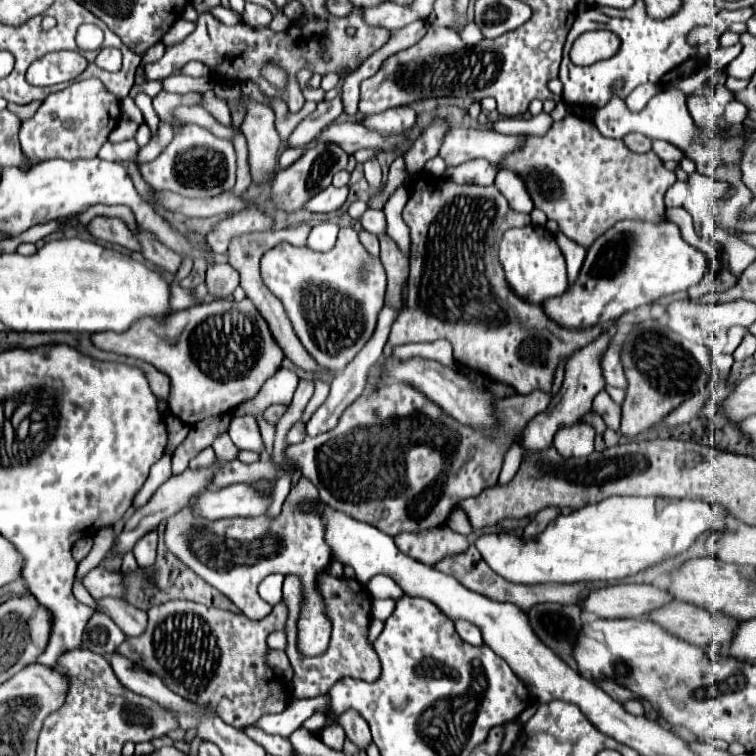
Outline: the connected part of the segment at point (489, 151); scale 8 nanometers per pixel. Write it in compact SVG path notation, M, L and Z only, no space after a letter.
M453 126L441 146L441 158L447 166L459 166L473 158L485 158L499 164L501 158L521 146L521 136L505 136L491 128Z

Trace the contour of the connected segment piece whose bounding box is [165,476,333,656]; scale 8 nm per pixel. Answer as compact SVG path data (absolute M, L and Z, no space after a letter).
M301 476L299 482L291 488L287 502L283 504L283 512L275 520L259 516L205 522L193 518L191 512L183 508L169 520L165 530L165 544L195 574L199 574L205 582L209 582L213 588L231 598L231 602L251 620L261 620L271 612L271 606L265 604L257 594L259 582L273 573L299 576L305 596L305 610L301 610L301 620L297 622L297 648L299 654L319 656L327 650L331 622L325 618L324 601L315 588L315 578L327 568L333 556L331 548L325 544L323 538L323 520L311 512L297 512L297 502L303 498L319 500L317 488L309 484L305 476Z

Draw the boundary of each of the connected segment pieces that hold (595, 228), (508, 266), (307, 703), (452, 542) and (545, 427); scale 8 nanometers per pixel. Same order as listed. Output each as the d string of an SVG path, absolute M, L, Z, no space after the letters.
M573 114L555 122L545 136L535 138L533 146L509 154L509 158L495 168L521 174L535 208L543 210L549 220L555 220L559 232L585 248L619 220L663 222L663 196L677 180L675 172L667 170L653 152L635 154L623 140L601 136L593 124Z
M529 224L523 228L507 230L499 244L499 260L505 268L509 286L521 298L527 298L533 304L543 304L547 298L561 296L569 286L565 258L557 246L553 234L541 226Z
M325 696L309 698L309 700L297 700L293 698L289 706L281 714L265 714L259 718L257 726L259 730L265 730L267 734L279 734L279 736L291 736L293 730L297 730L315 710L325 712Z
M447 524L437 526L437 530L421 530L421 534L397 534L393 540L403 554L429 566L449 554L465 552L469 546L469 538L453 532Z
M609 324L605 328L605 334L601 338L597 338L597 342L589 342L589 346L583 346L569 356L569 360L565 364L565 380L563 380L559 394L551 398L551 404L545 410L545 414L537 414L537 418L533 418L527 424L527 428L519 434L519 440L527 452L551 446L553 436L561 426L569 426L569 424L579 422L583 418L583 414L591 410L593 398L597 396L599 390L605 388L605 378L601 378L601 350L605 350L605 346L609 346L611 338L615 336L615 330L617 330L617 326Z

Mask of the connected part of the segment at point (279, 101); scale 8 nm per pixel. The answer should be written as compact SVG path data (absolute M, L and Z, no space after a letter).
M271 96L271 98L267 98L267 100L269 100L269 106L271 106L273 112L275 112L275 126L277 126L277 132L279 132L279 136L281 136L281 140L287 140L287 138L291 136L291 132L295 130L295 126L297 126L305 116L309 116L309 114L315 110L315 106L317 106L315 102L307 102L301 112L289 114L287 102L285 102L281 96Z

